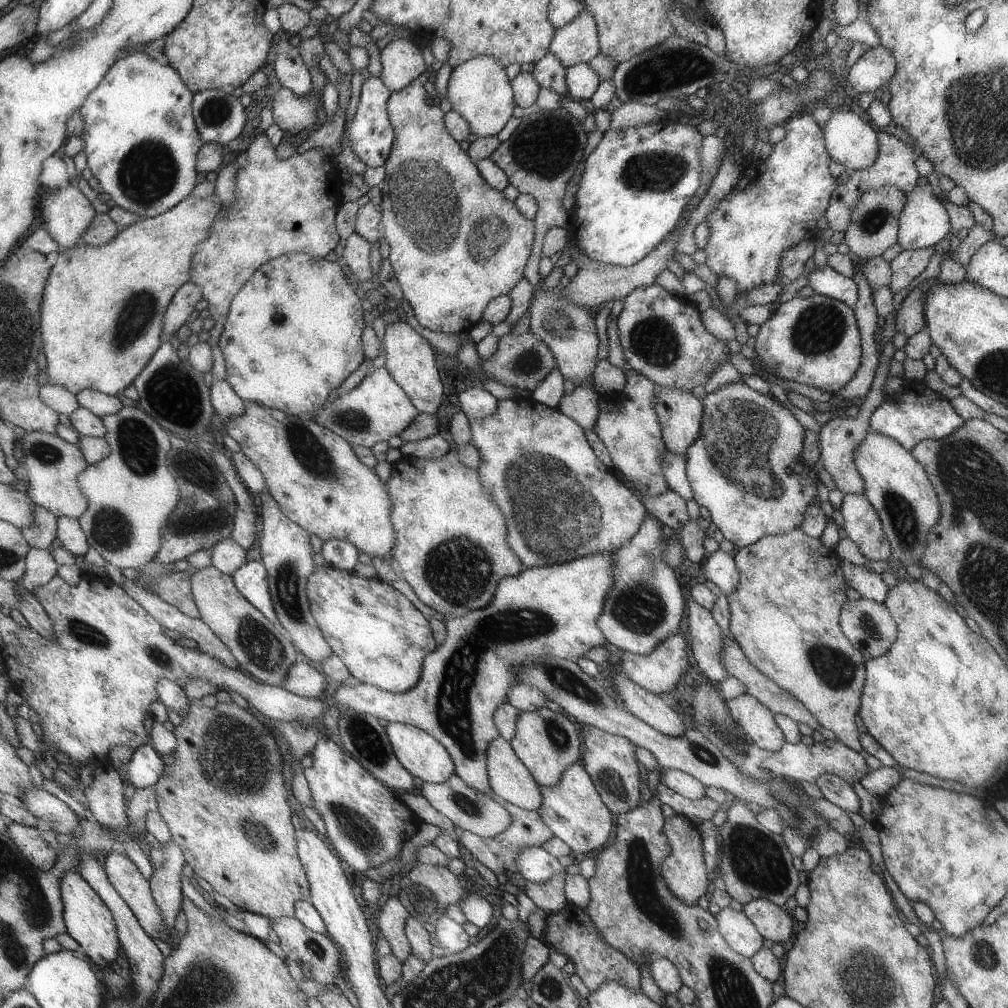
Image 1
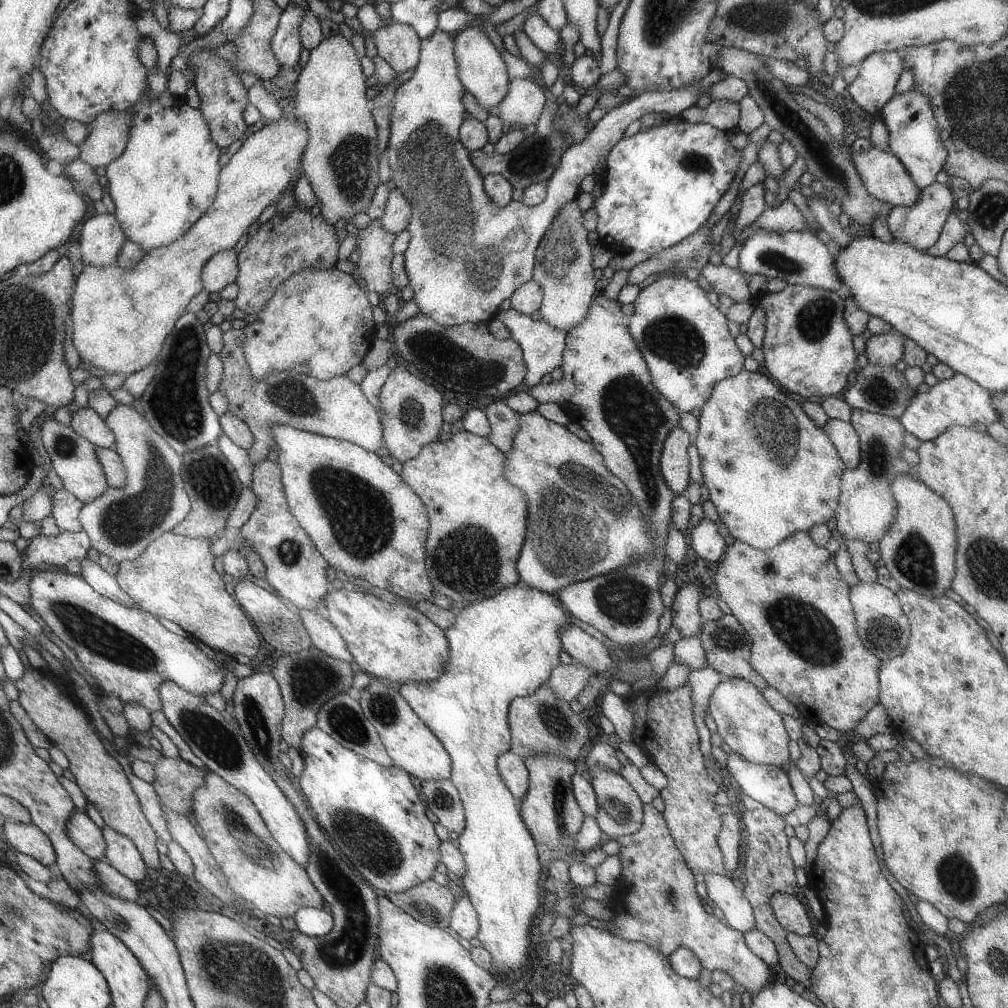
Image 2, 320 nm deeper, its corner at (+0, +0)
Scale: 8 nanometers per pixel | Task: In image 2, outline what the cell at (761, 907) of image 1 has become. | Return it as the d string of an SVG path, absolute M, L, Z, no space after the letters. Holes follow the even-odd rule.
M776 893L769 902L773 916L786 933L807 936L811 932L807 912L794 895Z

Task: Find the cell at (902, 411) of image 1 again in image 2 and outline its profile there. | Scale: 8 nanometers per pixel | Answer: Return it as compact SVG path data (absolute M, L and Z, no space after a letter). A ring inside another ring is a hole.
M954 373L947 380L938 381L925 393L916 393L907 402L907 408L898 418L904 426L905 432L913 435L921 441L932 440L940 436L953 424L972 428L975 422L988 427L995 421L1000 421L1000 413L993 405L992 394L981 388L976 381L969 380L963 374Z

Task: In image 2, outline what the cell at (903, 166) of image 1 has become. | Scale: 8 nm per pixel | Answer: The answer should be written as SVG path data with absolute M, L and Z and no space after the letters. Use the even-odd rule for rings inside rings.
M913 89L897 94L884 105L881 119L887 128L890 153L907 170L916 184L916 189L928 187L934 182L935 174L942 170L948 157L948 152L940 140L940 130L937 128L936 118L933 117L928 97Z

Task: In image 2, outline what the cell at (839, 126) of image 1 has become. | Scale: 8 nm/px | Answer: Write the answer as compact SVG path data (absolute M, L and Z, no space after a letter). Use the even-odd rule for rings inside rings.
M870 146L867 150L855 152L850 149L851 162L859 176L863 187L871 196L895 206L913 206L919 198L920 190L916 189L915 182L909 177L907 170L901 165L892 153L877 150L875 146Z

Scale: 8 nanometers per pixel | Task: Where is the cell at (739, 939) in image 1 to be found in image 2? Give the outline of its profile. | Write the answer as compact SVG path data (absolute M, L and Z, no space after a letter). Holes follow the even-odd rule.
M705 872L698 880L707 886L707 899L721 910L723 920L730 928L743 934L756 929L749 902L745 900L742 892L733 886L729 876Z

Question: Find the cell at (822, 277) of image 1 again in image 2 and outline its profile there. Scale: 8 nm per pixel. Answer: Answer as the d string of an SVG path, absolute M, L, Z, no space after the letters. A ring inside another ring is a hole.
M757 230L753 236L749 234L749 238L743 242L738 259L738 266L743 273L761 274L767 280L780 278L789 285L806 286L829 292L835 292L843 284L831 251L811 232L767 233Z

